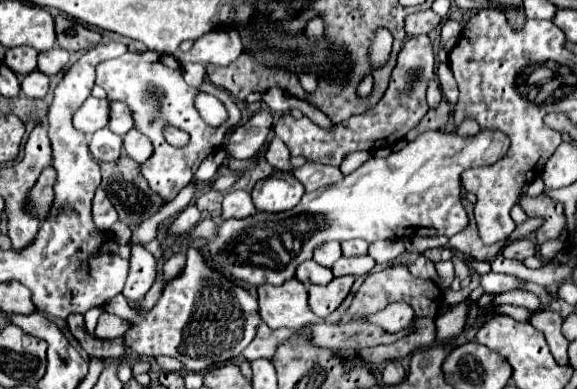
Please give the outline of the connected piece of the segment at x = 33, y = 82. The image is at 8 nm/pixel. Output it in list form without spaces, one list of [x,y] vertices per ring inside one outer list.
[[[39,69],[31,71],[29,75],[21,77],[21,91],[25,97],[31,97],[31,99],[43,99],[47,95],[47,89],[49,89],[49,77],[45,73],[41,73]]]

